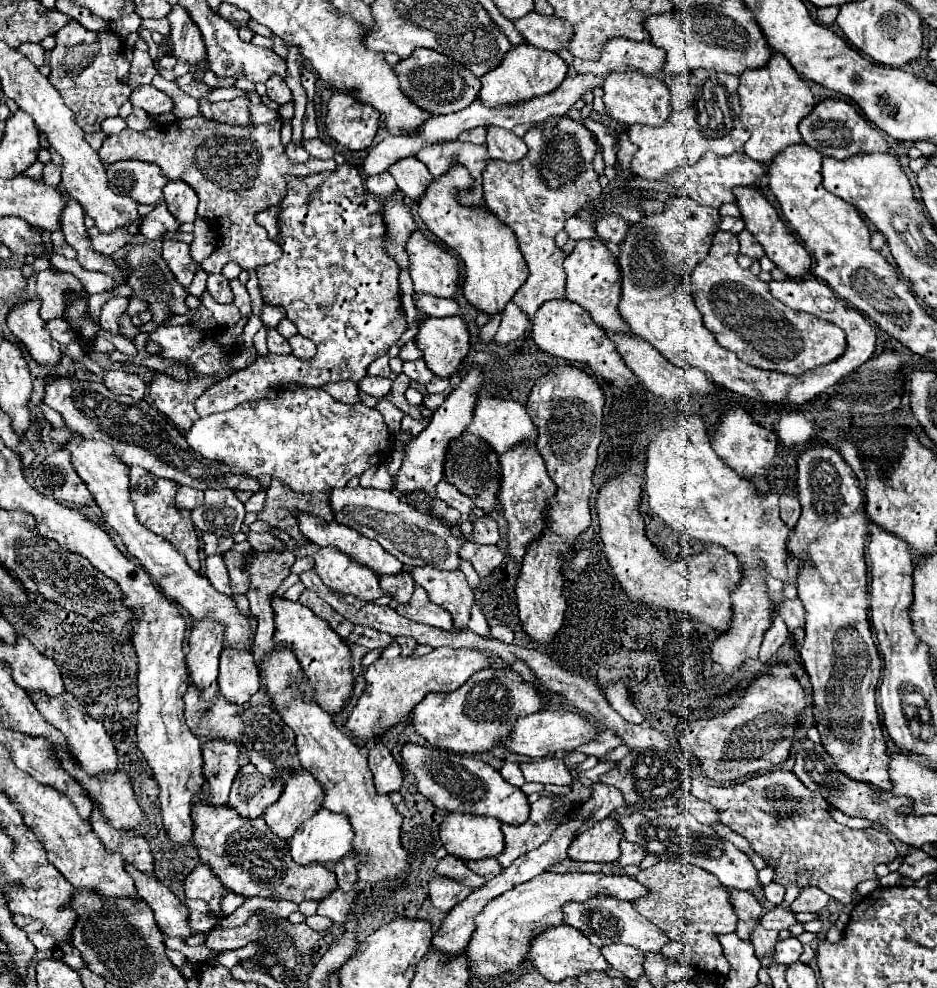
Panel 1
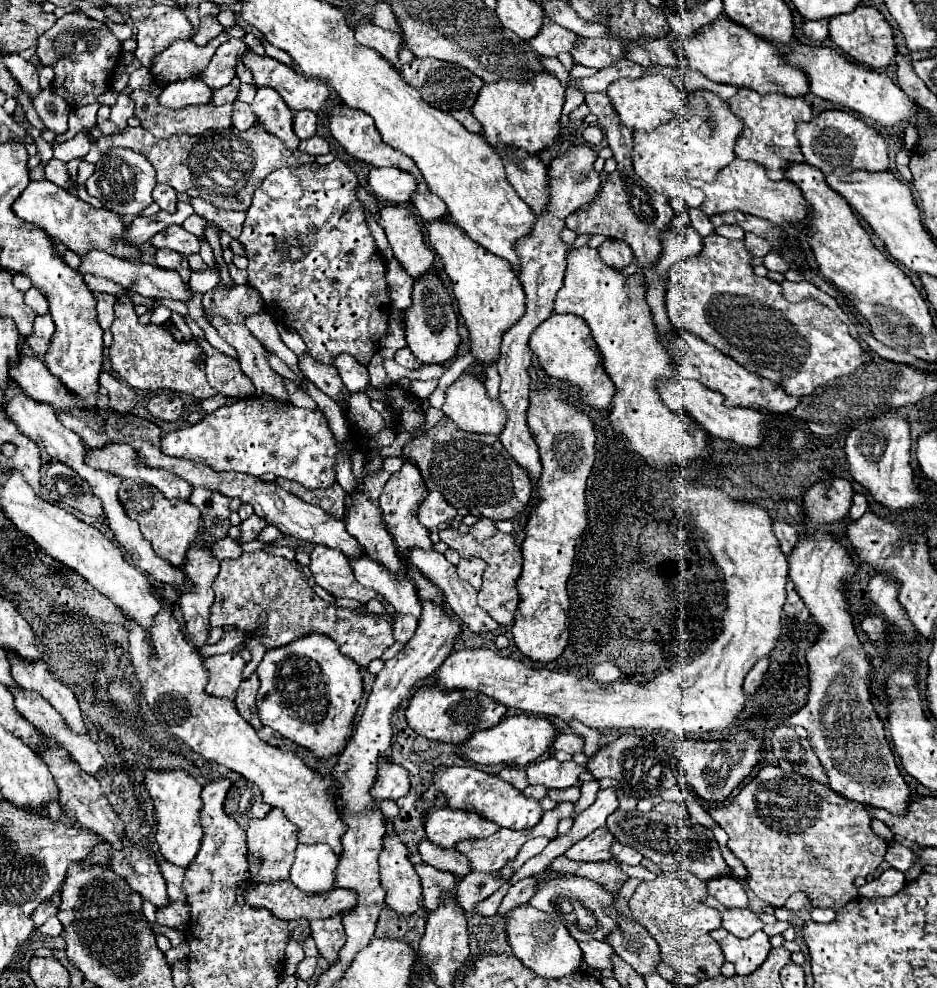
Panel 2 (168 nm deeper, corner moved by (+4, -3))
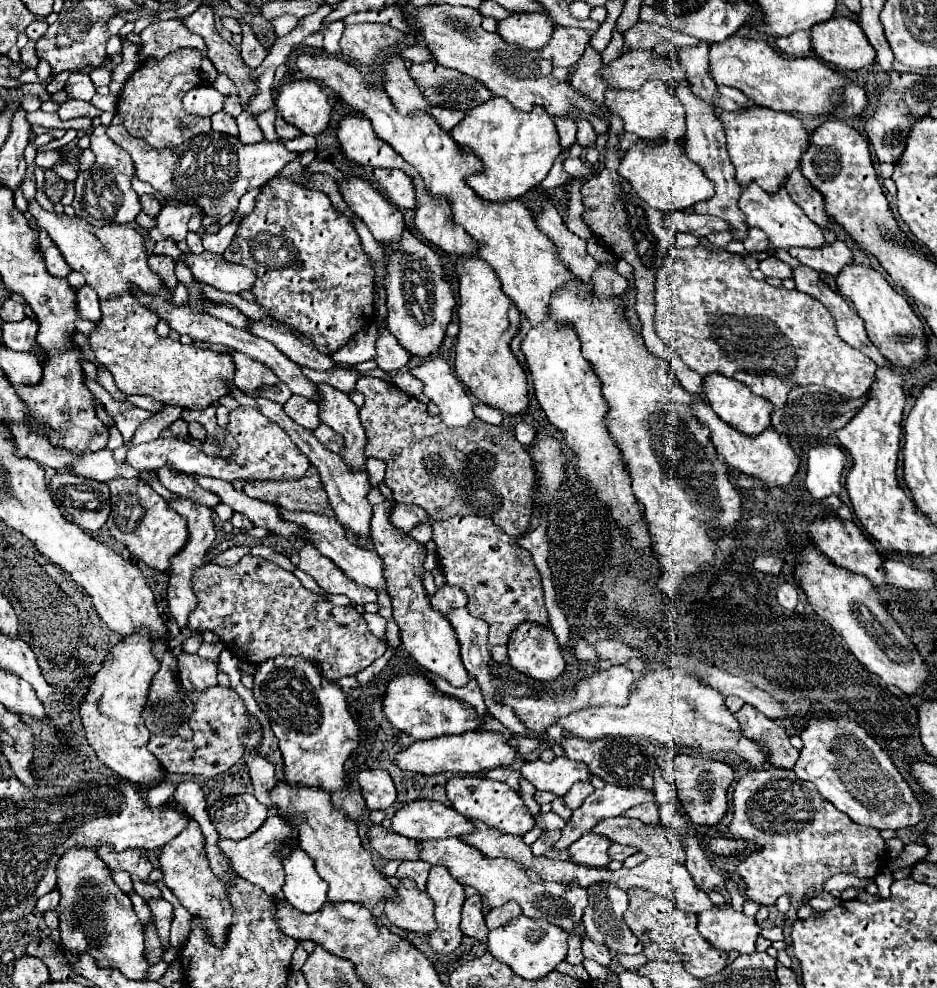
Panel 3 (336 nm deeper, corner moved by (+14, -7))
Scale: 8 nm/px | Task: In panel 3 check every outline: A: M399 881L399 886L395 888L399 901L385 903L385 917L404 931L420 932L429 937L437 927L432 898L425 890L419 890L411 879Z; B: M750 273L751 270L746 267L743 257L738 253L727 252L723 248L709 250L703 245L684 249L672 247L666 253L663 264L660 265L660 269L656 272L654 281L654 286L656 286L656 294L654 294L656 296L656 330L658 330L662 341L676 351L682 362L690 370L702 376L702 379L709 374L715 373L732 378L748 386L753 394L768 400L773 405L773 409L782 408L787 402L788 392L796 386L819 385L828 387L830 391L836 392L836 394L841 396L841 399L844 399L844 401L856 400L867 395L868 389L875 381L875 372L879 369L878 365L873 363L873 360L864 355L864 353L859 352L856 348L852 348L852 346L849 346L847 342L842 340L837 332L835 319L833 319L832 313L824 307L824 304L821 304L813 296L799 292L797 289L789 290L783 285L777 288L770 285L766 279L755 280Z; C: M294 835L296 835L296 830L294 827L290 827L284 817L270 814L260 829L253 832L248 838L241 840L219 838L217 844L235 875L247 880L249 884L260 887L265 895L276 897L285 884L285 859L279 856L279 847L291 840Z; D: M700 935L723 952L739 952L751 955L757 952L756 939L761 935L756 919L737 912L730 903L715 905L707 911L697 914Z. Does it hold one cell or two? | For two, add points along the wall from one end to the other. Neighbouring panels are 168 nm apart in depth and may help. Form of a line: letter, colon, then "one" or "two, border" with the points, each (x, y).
A: one
B: one
C: one
D: one

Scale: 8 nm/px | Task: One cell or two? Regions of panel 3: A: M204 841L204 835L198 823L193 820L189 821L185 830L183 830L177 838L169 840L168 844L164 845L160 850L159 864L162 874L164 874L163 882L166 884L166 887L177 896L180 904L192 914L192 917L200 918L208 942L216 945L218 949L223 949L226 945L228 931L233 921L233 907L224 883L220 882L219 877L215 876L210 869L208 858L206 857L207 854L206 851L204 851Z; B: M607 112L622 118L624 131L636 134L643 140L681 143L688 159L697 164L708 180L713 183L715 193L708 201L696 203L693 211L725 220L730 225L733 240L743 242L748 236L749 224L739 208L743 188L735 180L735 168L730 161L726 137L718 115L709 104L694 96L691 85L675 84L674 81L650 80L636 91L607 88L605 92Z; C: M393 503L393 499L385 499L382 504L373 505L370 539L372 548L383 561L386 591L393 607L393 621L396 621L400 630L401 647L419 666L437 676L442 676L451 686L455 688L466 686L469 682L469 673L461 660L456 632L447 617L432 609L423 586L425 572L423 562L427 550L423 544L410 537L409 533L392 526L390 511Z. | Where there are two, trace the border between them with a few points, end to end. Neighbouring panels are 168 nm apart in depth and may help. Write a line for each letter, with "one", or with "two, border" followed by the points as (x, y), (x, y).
A: one
B: two, border (676, 84), (673, 87), (674, 93), (685, 109), (686, 130), (682, 142)
C: one

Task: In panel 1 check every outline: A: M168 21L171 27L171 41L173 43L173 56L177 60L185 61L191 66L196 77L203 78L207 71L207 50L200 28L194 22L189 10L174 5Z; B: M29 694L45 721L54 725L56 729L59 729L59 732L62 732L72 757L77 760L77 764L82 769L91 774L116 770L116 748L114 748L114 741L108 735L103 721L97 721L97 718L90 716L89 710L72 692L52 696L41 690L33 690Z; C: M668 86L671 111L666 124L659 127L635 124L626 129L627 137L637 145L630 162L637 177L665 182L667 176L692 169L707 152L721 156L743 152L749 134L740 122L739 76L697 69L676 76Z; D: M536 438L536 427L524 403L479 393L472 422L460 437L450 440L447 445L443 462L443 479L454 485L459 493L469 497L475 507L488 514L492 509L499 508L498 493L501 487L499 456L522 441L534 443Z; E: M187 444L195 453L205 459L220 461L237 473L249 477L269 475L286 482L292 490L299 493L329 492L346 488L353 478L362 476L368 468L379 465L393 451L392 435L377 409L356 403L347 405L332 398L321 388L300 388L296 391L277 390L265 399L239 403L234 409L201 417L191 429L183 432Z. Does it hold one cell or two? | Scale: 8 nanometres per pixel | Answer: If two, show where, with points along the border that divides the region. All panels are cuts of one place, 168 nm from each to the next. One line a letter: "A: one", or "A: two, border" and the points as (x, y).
A: one
B: one
C: one
D: two, border (467, 429), (469, 432), (483, 438), (499, 455)
E: one

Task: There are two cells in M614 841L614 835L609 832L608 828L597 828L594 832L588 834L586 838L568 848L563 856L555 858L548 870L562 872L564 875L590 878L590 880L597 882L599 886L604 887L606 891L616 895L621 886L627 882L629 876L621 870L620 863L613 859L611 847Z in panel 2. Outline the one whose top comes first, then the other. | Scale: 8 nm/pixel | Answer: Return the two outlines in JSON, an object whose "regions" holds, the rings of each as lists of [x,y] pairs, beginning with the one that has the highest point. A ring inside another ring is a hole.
{"regions":[[[[597,828],[586,838],[573,844],[563,855],[566,859],[575,862],[613,861],[611,847],[614,841],[614,835],[608,828]]],[[[563,855],[555,858],[548,870],[562,872],[564,875],[590,878],[590,880],[597,882],[599,886],[604,887],[606,891],[616,895],[621,886],[629,879],[629,876],[620,867],[620,863],[615,860],[575,862],[566,859],[566,856]]]]}

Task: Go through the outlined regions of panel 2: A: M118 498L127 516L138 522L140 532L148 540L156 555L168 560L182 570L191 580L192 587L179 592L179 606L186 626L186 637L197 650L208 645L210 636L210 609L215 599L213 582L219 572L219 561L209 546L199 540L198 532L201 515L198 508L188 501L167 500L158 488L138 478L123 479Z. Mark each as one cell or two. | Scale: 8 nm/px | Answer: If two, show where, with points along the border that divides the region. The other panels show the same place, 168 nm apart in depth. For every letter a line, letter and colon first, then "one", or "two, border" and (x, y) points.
A: two, border (198, 540), (195, 540), (190, 545), (185, 555), (185, 562), (180, 566)

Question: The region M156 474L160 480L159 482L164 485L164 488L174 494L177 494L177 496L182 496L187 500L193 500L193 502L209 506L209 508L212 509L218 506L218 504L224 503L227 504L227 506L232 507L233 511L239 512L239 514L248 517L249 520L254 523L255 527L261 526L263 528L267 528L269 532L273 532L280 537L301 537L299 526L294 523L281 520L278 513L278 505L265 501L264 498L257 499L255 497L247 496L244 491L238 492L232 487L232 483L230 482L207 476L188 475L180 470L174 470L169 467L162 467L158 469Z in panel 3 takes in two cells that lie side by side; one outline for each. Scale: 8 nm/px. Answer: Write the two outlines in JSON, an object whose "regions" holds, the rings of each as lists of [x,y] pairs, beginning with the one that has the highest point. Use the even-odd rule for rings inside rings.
{"regions":[[[[169,467],[158,469],[156,474],[164,488],[177,494],[177,496],[193,500],[193,502],[209,506],[212,509],[221,504],[218,495],[205,491],[204,488],[197,484],[196,479],[193,479],[193,475],[188,475],[180,470],[174,470]]],[[[193,475],[193,479],[196,479],[197,484],[205,491],[218,495],[221,503],[227,504],[233,508],[233,511],[248,517],[255,527],[267,528],[269,532],[280,537],[301,537],[299,526],[281,520],[278,505],[265,501],[264,498],[247,496],[244,491],[238,492],[232,487],[232,483],[225,480],[200,475]]]]}

